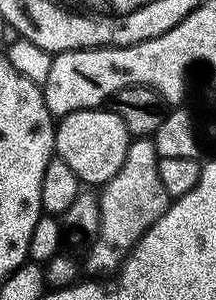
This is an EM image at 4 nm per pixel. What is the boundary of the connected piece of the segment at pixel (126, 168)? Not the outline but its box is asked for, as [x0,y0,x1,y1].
[84,138,172,276]

